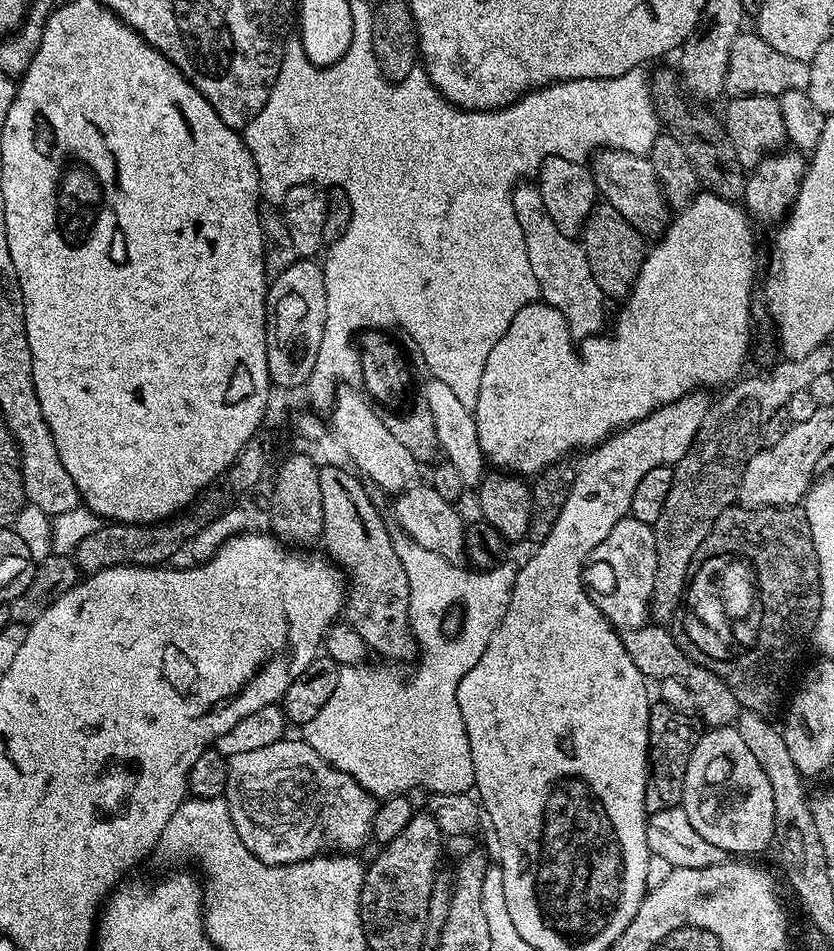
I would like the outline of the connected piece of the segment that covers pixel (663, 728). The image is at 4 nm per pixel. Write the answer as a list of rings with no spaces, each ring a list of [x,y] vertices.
[[[656,702],[648,710],[648,762],[650,771],[646,782],[644,808],[648,813],[679,808],[684,802],[686,770],[696,748],[698,731],[692,725],[693,717],[686,712],[672,710],[670,706]]]

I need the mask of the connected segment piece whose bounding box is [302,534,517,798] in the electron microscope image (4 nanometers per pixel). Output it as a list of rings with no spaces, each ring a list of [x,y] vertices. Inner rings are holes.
[[[403,534],[393,535],[392,545],[402,562],[402,566],[406,570],[406,578],[410,578],[410,614],[408,615],[408,623],[412,625],[412,634],[415,643],[418,645],[420,665],[417,666],[416,673],[409,680],[403,680],[392,669],[395,668],[392,666],[384,666],[388,668],[368,668],[369,666],[341,667],[340,677],[336,683],[334,694],[330,694],[326,706],[322,706],[322,710],[318,710],[318,715],[309,724],[303,725],[302,732],[304,733],[302,733],[302,739],[312,746],[326,763],[331,764],[338,771],[352,776],[366,792],[371,793],[376,798],[408,794],[411,793],[411,788],[420,787],[429,788],[429,793],[438,796],[442,794],[458,794],[459,792],[471,793],[476,782],[474,778],[474,762],[470,754],[470,742],[466,734],[466,726],[462,722],[462,714],[458,710],[456,691],[458,690],[458,682],[462,682],[464,675],[478,662],[480,653],[486,650],[490,638],[496,633],[496,627],[499,626],[500,619],[502,619],[505,610],[508,608],[508,597],[512,590],[512,584],[516,580],[517,569],[515,567],[511,568],[508,562],[502,562],[496,568],[490,568],[481,572],[469,570],[460,564],[452,564],[446,558],[442,558],[442,554],[434,554],[434,550],[426,550],[418,546],[418,542],[414,542],[409,536]]]

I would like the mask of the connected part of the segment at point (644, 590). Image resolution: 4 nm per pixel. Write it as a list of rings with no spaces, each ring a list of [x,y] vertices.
[[[631,518],[617,522],[614,530],[606,534],[604,541],[593,550],[587,564],[584,566],[582,579],[598,610],[603,614],[612,627],[617,630],[629,628],[643,628],[649,623],[648,607],[654,604],[652,591],[656,585],[656,571],[658,570],[658,554],[656,553],[656,534],[653,525],[643,524]]]

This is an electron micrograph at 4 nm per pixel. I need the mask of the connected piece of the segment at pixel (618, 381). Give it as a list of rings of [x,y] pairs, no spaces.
[[[707,190],[701,191],[684,208],[679,209],[677,216],[680,217],[668,224],[662,239],[656,242],[661,242],[661,244],[656,244],[653,248],[651,245],[650,251],[645,255],[640,273],[636,276],[636,281],[632,283],[632,290],[623,301],[624,309],[616,316],[612,336],[601,334],[595,337],[593,344],[596,345],[593,348],[588,342],[579,345],[580,352],[575,348],[577,345],[574,343],[574,338],[564,327],[560,312],[556,308],[543,302],[535,302],[522,306],[518,310],[509,328],[495,343],[494,348],[490,350],[489,357],[486,358],[485,369],[482,370],[481,388],[476,396],[474,409],[476,429],[480,439],[480,448],[484,451],[484,460],[487,463],[496,464],[492,466],[509,474],[519,474],[524,478],[535,477],[544,469],[549,468],[551,464],[563,461],[567,452],[572,452],[575,448],[591,450],[603,440],[607,440],[617,430],[646,419],[656,409],[672,404],[697,390],[704,390],[700,388],[716,388],[719,384],[731,385],[745,371],[743,370],[744,359],[750,356],[750,345],[754,340],[754,335],[752,336],[752,259],[756,256],[756,236],[752,233],[753,221],[739,203],[718,198],[713,192]]]

